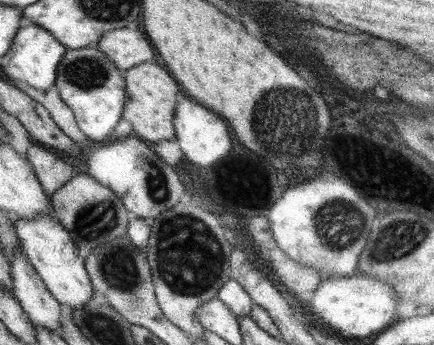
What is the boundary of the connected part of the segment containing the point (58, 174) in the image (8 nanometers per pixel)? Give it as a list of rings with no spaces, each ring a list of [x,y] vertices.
[[[30,146],[26,156],[35,170],[43,191],[49,196],[67,184],[76,173],[72,159],[68,160],[55,150],[47,150],[43,146]]]

